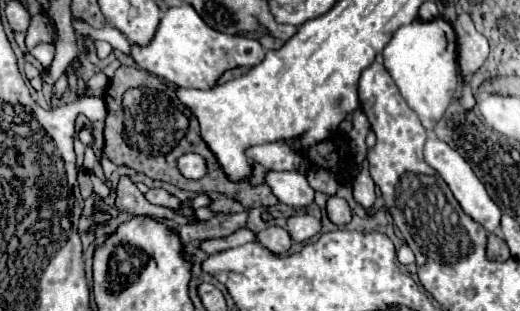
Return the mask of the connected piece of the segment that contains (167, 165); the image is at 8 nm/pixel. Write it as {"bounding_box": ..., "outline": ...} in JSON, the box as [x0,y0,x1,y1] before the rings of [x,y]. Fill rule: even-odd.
{"bounding_box":[102,66,276,208],"outline":[[[120,66],[116,74],[110,78],[110,84],[104,94],[104,102],[108,108],[108,114],[104,120],[104,150],[102,152],[116,166],[134,168],[136,172],[142,172],[152,180],[162,180],[190,192],[212,192],[212,190],[222,192],[226,196],[238,198],[240,204],[246,208],[270,208],[276,204],[276,196],[266,184],[262,186],[250,186],[250,182],[236,184],[222,174],[222,168],[218,166],[214,154],[208,150],[208,146],[200,138],[198,120],[194,116],[190,116],[188,120],[186,106],[176,98],[174,90],[164,80],[140,68]],[[188,152],[200,152],[206,158],[208,174],[204,178],[186,180],[184,176],[180,176],[176,168],[176,160]]]}

